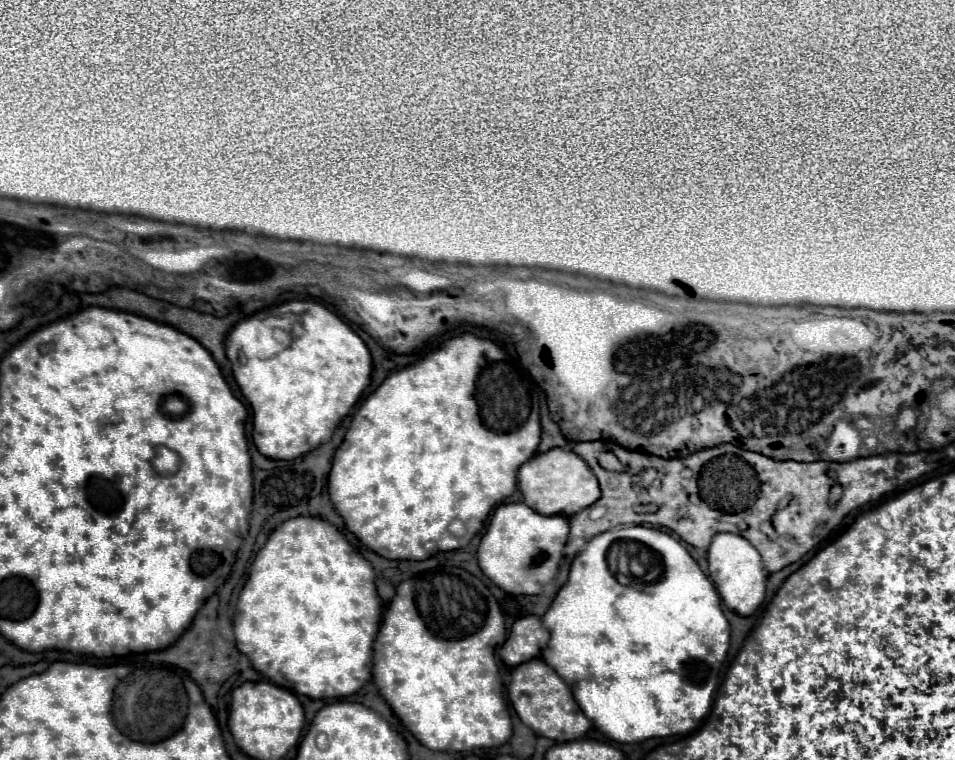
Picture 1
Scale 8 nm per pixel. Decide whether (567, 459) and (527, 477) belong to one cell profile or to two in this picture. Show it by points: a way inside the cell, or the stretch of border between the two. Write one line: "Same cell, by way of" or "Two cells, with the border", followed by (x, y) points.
Same cell, by way of (545, 463)

